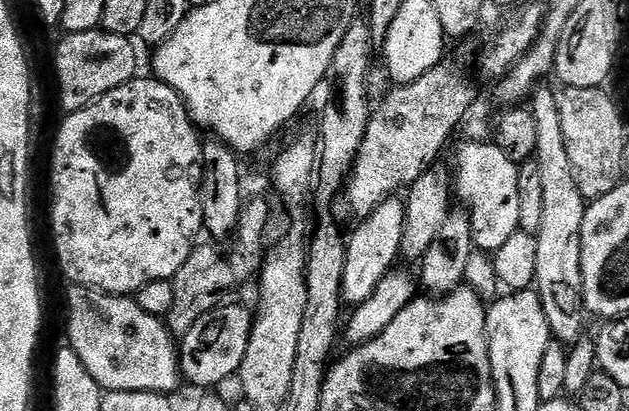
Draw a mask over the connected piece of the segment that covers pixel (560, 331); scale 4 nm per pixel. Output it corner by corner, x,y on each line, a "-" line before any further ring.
547,86
534,89
528,100
532,118
536,118
536,150
533,163
540,166
540,187
544,189
544,215
536,233
536,278
533,287
544,306
551,337
559,344
573,346
583,339
582,327
588,313
582,302
582,227
588,201
576,186
576,174
564,146
564,130
560,127
559,93

